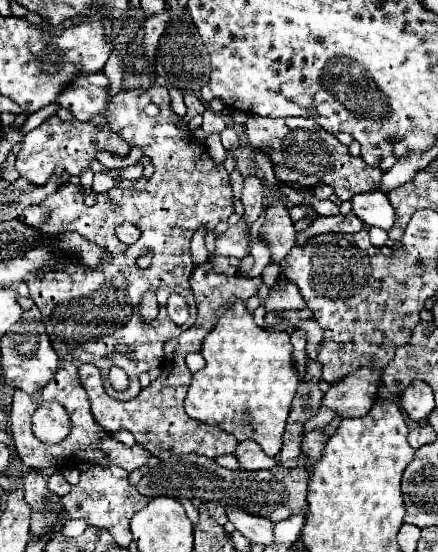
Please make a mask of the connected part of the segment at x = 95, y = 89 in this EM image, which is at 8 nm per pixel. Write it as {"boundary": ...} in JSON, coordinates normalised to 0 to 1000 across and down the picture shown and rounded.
{"boundary":[[[180,132],[167,147],[153,150],[126,187],[162,201],[162,208],[180,219],[235,208],[249,187],[244,150],[249,147],[235,132]]]}

